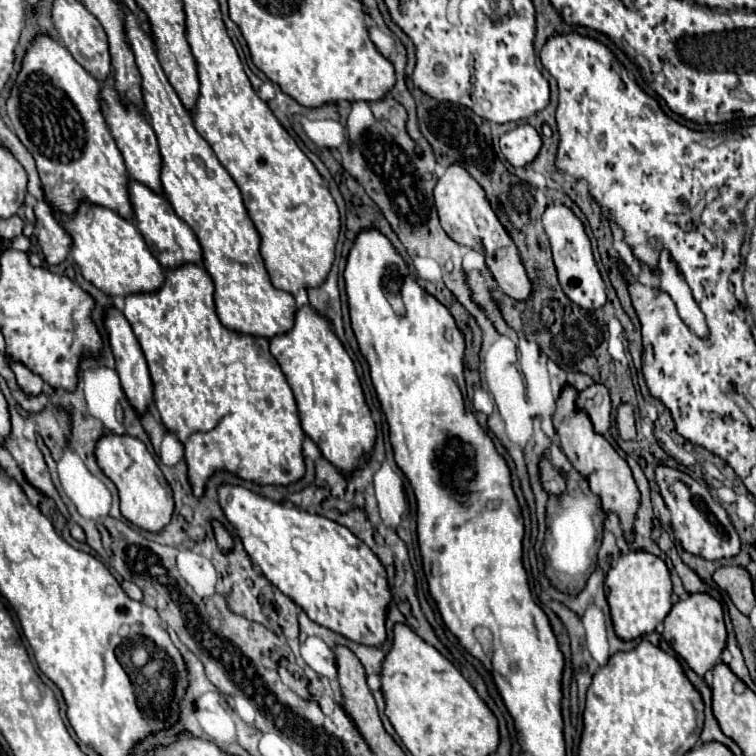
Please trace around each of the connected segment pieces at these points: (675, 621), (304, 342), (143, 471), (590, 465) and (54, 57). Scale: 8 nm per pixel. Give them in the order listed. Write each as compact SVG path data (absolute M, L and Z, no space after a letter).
M704 593L688 595L686 599L678 601L666 615L662 637L688 663L688 667L696 675L704 675L708 669L720 663L720 655L726 645L726 625L722 605Z
M310 303L298 307L294 327L288 333L270 339L270 353L280 363L288 385L294 391L304 433L332 465L344 475L350 475L356 461L366 459L366 453L374 449L376 425L364 401L354 363L338 335L330 329L330 319L318 313Z
M128 433L102 435L96 441L94 455L96 455L96 463L104 471L104 475L118 487L120 511L130 523L134 523L146 531L160 531L162 527L166 527L170 523L170 517L174 511L172 489L170 489L168 481L164 479L160 467L156 465L154 457L150 455L146 445L138 437L132 437Z
M564 387L560 399L556 401L556 413L552 421L560 437L560 447L564 455L568 457L568 461L574 465L574 469L588 481L590 489L600 497L602 511L606 515L614 513L618 517L624 541L632 543L634 541L634 521L636 521L636 513L640 507L640 491L634 483L628 463L612 449L612 445L602 435L594 433L594 427L586 413L576 413L576 407L574 407L576 397L578 397L578 391L574 387Z
M36 35L22 59L22 69L6 99L10 127L32 153L42 181L44 199L72 213L80 201L108 207L132 219L128 173L122 153L110 135L100 109L100 83L50 35Z

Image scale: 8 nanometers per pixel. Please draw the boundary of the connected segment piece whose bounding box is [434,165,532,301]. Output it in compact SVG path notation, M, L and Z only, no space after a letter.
M450 165L444 175L438 179L436 189L434 189L434 203L440 215L440 223L448 237L452 237L456 243L468 245L474 251L484 255L486 267L492 273L496 285L510 295L512 299L526 301L532 293L532 283L524 271L524 265L520 263L518 249L514 241L508 237L506 229L494 215L490 203L484 197L484 189L458 165Z

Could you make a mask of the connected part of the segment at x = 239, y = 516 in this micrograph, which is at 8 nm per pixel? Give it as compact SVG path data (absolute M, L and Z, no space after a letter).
M222 483L218 485L218 503L222 507L224 517L232 523L236 535L240 537L244 551L250 555L250 561L274 587L278 587L284 595L288 595L296 605L300 605L308 617L356 643L378 647L386 639L384 619L386 619L386 605L392 599L386 571L376 555L362 543L352 531L346 527L322 517L312 515L300 507L276 503L268 497L262 497L242 485Z

